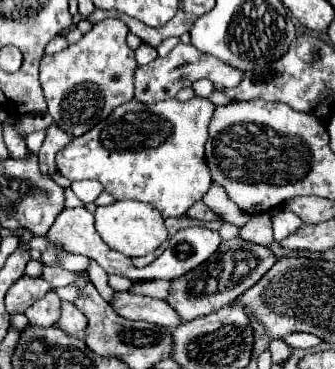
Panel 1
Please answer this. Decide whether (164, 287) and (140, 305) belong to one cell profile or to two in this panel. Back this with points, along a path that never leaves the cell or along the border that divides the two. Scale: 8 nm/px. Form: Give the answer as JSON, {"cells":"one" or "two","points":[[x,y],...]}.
{"cells":"two","points":[[127,292],[130,294],[149,296],[152,298],[159,298],[165,300]]}

